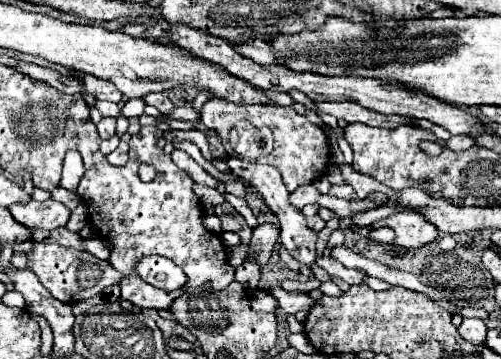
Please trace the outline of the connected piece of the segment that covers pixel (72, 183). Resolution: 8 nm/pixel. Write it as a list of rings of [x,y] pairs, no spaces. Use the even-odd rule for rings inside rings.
[[[67,151],[65,161],[63,161],[61,187],[67,189],[67,191],[75,191],[81,177],[83,177],[83,161],[81,161],[79,151]]]

